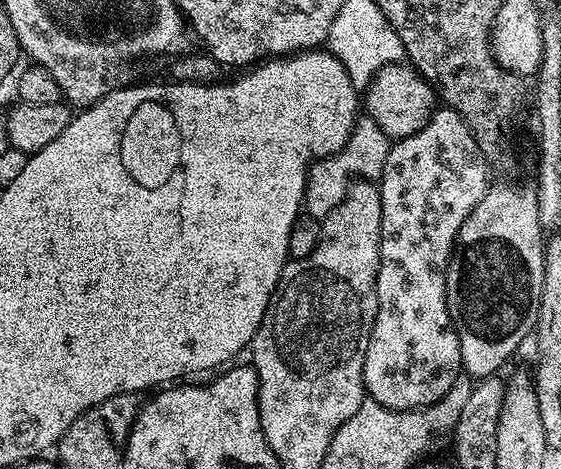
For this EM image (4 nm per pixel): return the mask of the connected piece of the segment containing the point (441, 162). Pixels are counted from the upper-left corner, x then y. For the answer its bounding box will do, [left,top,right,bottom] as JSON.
[364,108,490,410]

